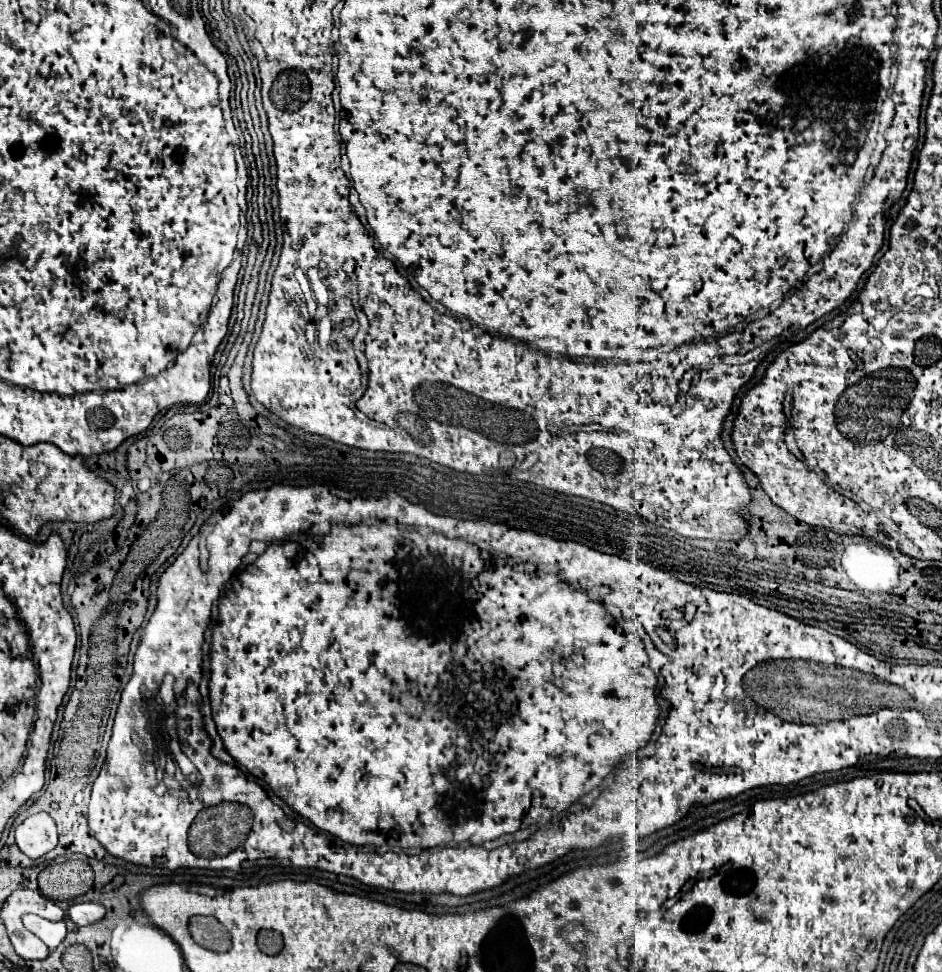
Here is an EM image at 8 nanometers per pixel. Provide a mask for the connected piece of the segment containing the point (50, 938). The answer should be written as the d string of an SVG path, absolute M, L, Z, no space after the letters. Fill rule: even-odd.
M24 914L22 916L22 922L24 926L36 934L50 950L56 950L56 946L64 940L66 936L66 920L58 920L58 922L52 922L52 920L46 920L42 916L36 916L36 914Z

